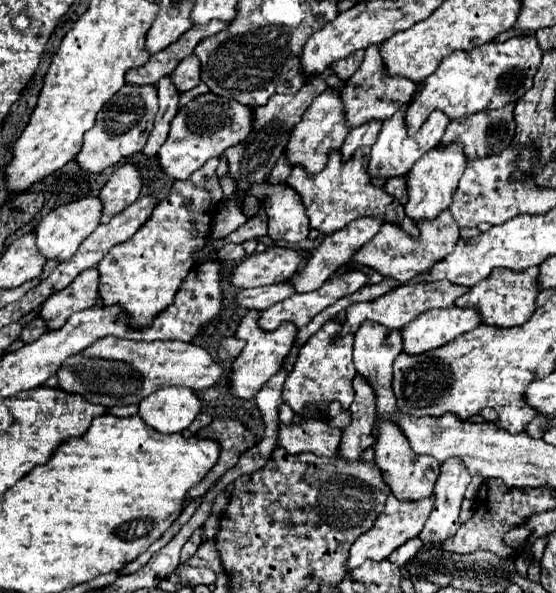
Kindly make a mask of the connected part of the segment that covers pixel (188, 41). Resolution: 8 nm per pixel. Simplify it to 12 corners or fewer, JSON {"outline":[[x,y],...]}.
{"outline":[[224,21],[194,25],[180,41],[154,53],[146,65],[130,69],[132,85],[152,83],[194,47],[226,29]]}

